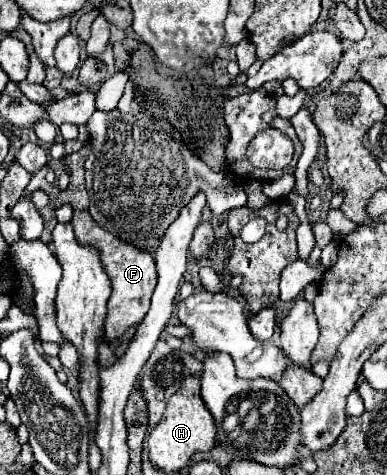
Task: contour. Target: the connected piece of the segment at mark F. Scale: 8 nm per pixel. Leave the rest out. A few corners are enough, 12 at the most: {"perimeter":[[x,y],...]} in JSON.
{"perimeter":[[85,210],[79,242],[101,250],[113,284],[107,340],[139,324],[157,284],[155,260],[109,234]]}

